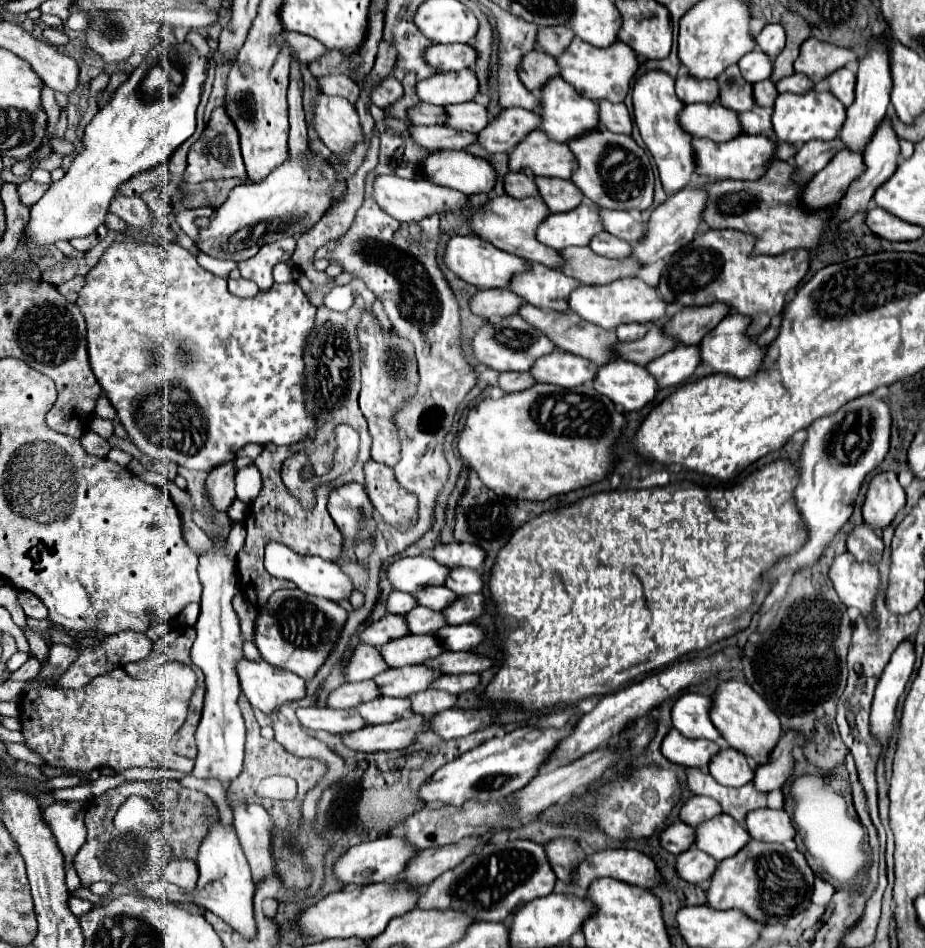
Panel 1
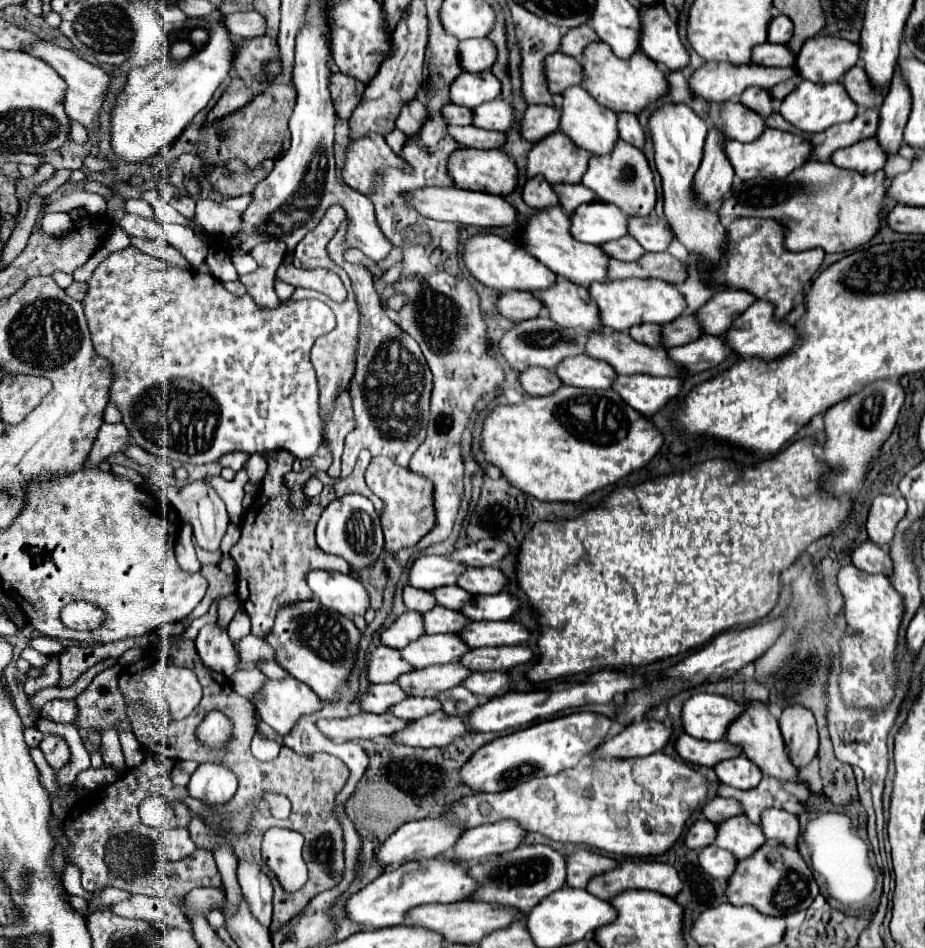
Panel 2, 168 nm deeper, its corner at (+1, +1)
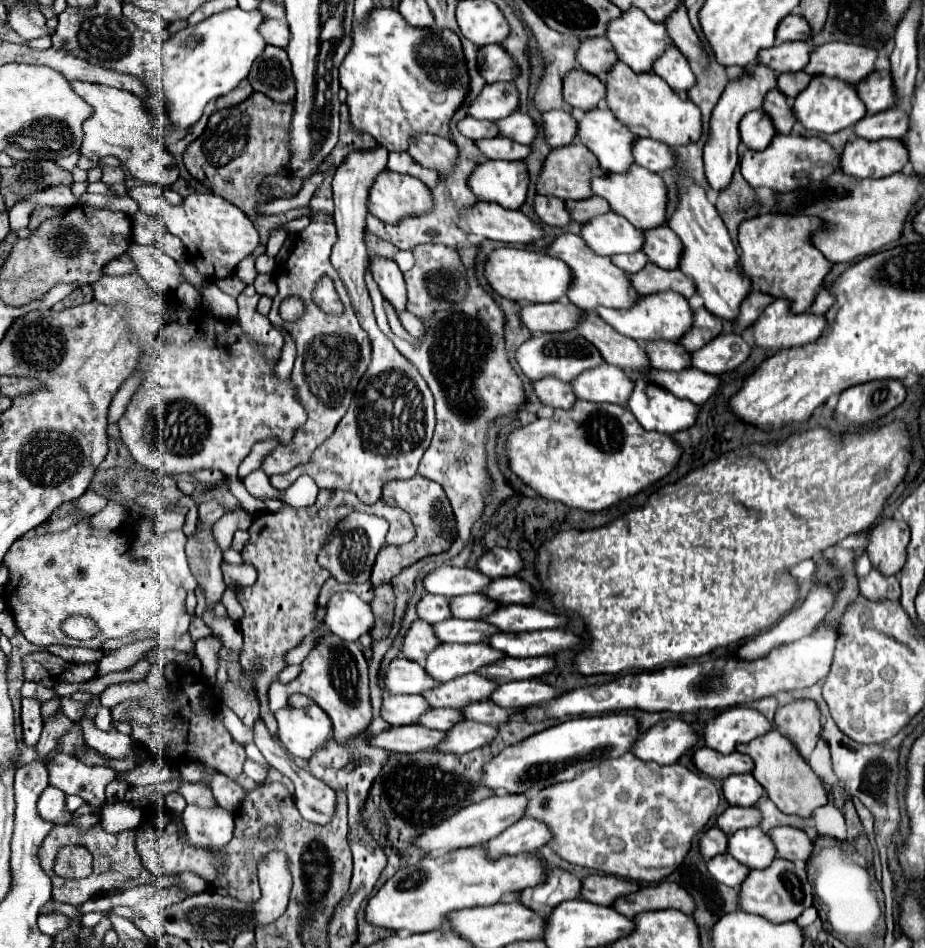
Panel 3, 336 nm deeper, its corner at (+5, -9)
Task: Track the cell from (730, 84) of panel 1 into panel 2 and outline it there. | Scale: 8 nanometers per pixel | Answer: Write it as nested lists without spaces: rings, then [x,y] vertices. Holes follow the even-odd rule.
[[[748,86],[740,96],[738,96],[738,102],[744,104],[746,108],[754,110],[756,114],[760,116],[766,116],[768,112],[774,110],[774,104],[772,104],[772,98],[768,96],[768,92],[760,86]]]

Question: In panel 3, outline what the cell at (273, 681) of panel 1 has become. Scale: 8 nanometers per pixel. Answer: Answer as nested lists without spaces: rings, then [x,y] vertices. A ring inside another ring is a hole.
[[[320,706],[308,708],[282,708],[276,712],[278,740],[282,746],[298,758],[308,760],[332,736],[332,720]]]

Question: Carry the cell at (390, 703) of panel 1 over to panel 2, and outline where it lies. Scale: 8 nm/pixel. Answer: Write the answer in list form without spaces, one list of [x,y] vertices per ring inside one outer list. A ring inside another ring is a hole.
[[[414,697],[404,698],[402,702],[390,708],[390,714],[400,720],[416,720],[420,716],[428,716],[430,712],[440,710],[440,702],[434,698]]]

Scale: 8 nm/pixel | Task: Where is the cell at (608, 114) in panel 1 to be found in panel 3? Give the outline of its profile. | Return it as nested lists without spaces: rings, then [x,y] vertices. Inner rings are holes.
[[[638,138],[632,152],[634,152],[638,166],[644,166],[656,174],[676,166],[676,158],[674,158],[674,152],[670,150],[670,146],[656,142],[656,140]]]

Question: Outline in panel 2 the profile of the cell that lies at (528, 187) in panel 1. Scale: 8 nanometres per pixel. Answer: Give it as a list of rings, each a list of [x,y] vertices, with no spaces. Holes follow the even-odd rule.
[[[544,176],[528,178],[522,188],[522,200],[532,208],[544,208],[544,206],[556,206],[558,196],[552,190],[552,186],[544,180]]]

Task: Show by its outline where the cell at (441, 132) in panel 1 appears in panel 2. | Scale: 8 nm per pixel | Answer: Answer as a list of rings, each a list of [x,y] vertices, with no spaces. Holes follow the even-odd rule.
[[[448,126],[448,134],[464,148],[500,148],[504,144],[504,132],[480,130],[476,126]]]

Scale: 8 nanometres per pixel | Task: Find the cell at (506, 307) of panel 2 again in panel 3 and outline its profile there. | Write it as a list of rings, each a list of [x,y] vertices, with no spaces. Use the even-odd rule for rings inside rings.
[[[572,302],[530,304],[522,308],[520,318],[530,332],[566,332],[578,326],[582,310]]]

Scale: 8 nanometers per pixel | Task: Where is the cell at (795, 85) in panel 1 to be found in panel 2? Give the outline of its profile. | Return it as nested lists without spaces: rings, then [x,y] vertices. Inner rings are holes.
[[[702,64],[694,74],[688,78],[688,86],[694,94],[702,96],[708,102],[720,102],[720,100],[736,100],[740,92],[744,92],[746,86],[760,86],[760,88],[774,88],[780,82],[792,80],[796,76],[794,68],[764,68],[756,64],[742,64],[740,68],[728,68],[728,64]]]

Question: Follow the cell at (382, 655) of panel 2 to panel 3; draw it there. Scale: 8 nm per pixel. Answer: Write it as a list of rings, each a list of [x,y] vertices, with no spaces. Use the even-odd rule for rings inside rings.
[[[398,658],[388,666],[384,684],[392,694],[422,694],[440,686],[442,682],[436,682],[418,662]]]

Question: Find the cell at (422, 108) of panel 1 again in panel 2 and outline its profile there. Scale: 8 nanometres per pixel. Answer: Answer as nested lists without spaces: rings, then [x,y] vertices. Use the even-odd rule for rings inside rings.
[[[446,104],[442,108],[442,116],[448,124],[458,124],[458,126],[468,126],[472,124],[472,112],[470,108],[456,106],[456,104]]]

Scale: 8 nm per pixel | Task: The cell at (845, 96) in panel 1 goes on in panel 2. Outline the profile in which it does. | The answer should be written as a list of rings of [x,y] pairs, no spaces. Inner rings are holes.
[[[856,64],[844,74],[842,86],[846,88],[848,96],[858,104],[860,110],[878,108],[884,100],[882,96],[876,96],[876,92],[872,92],[872,86],[868,84],[868,76],[864,76],[864,70],[860,68],[860,64]]]

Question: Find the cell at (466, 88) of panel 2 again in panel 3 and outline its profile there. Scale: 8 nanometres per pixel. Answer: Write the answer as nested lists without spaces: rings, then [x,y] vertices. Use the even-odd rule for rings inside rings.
[[[494,82],[484,86],[480,96],[470,104],[470,116],[494,122],[514,114],[518,106],[520,106],[520,94],[514,82]]]

